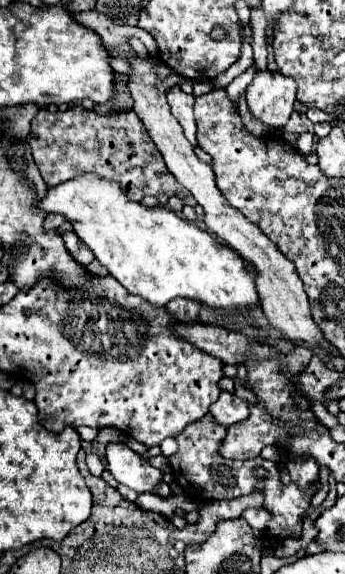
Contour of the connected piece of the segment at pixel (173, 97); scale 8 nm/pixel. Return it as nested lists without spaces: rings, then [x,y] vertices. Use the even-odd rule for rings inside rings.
[[[173,86],[169,92],[167,92],[167,102],[171,106],[171,112],[173,116],[181,122],[183,130],[185,130],[185,138],[191,142],[191,144],[197,144],[195,140],[195,118],[193,118],[193,102],[195,102],[195,96],[193,94],[185,94],[179,90],[179,86]]]

